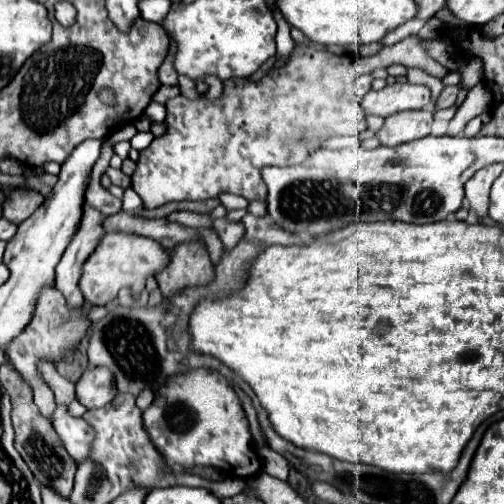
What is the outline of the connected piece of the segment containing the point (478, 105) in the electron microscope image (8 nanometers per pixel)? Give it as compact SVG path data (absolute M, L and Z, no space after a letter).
M481 82L469 91L466 99L458 108L457 114L455 114L453 120L449 122L447 134L459 136L459 134L463 132L465 124L467 124L471 118L475 118L475 116L491 110L493 96L491 96L491 90L485 85L487 85L485 82Z

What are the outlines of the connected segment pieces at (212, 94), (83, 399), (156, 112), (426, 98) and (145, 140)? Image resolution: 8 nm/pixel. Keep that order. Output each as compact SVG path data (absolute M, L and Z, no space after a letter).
M209 78L207 80L207 84L209 84L209 90L207 90L207 98L209 100L219 100L221 96L223 96L223 82L221 80L217 80L217 78Z
M87 368L83 376L75 384L77 400L93 410L93 408L103 408L115 398L115 384L111 380L111 372L107 368Z
M151 102L145 110L145 116L155 124L155 122L163 122L165 120L165 106L157 104L157 102Z
M409 82L387 84L381 90L369 90L361 102L365 114L373 116L391 116L403 110L421 110L431 102L427 86L415 86Z
M137 132L133 138L131 138L131 146L135 148L135 150L145 150L151 142L153 142L153 134L151 132Z

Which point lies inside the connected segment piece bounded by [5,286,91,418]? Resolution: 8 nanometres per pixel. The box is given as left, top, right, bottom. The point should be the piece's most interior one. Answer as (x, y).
(53, 330)

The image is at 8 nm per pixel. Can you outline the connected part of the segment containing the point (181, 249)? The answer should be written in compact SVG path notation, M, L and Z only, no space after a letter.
M189 240L175 244L167 252L169 264L155 274L163 296L171 296L185 286L199 286L211 280L213 262L209 260L205 244Z

